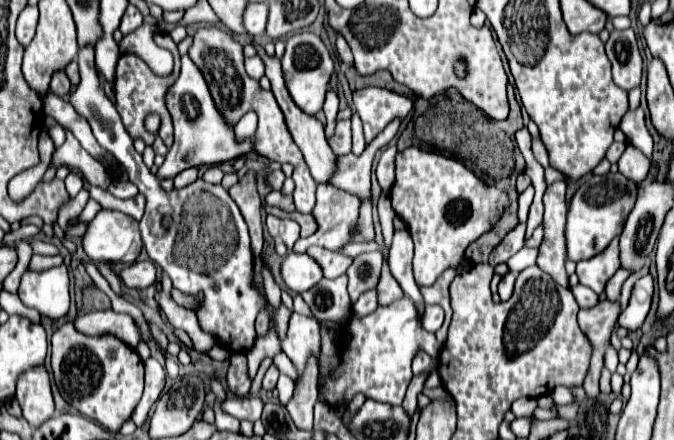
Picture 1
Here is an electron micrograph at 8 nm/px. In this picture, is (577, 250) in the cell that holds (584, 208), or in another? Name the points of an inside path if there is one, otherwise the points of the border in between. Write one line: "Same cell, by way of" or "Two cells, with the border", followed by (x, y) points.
Same cell, by way of (576, 229)

